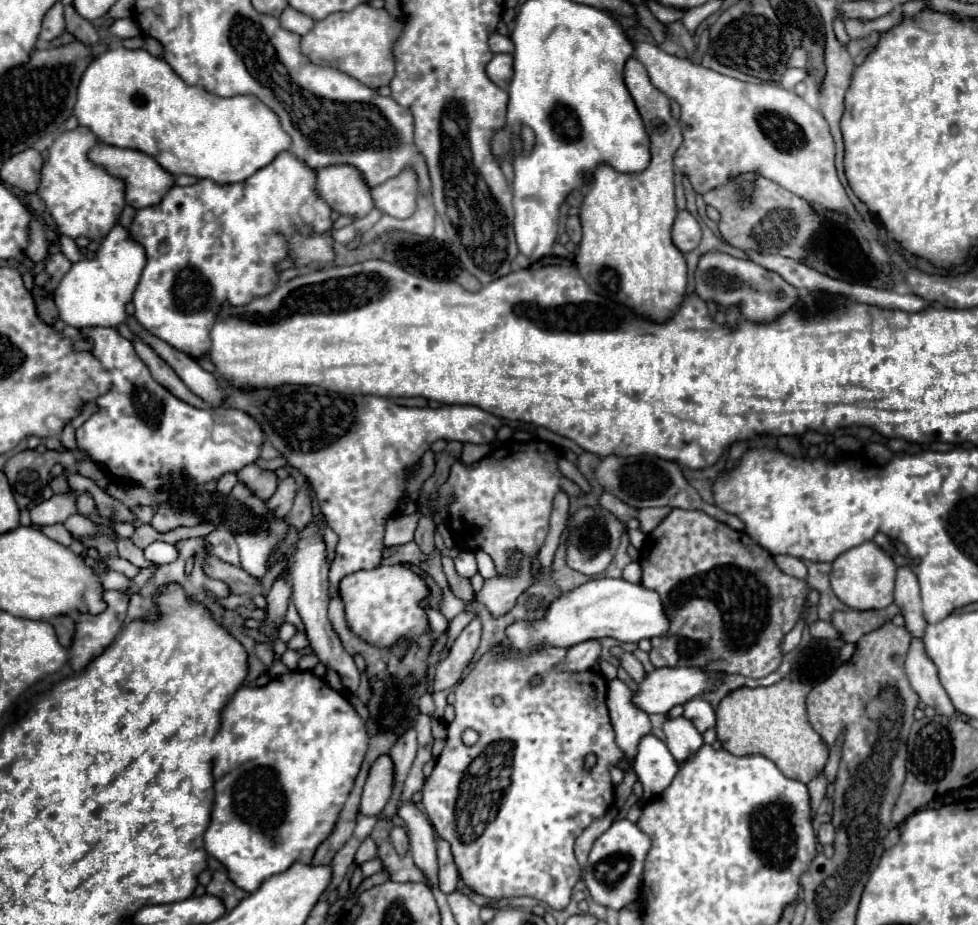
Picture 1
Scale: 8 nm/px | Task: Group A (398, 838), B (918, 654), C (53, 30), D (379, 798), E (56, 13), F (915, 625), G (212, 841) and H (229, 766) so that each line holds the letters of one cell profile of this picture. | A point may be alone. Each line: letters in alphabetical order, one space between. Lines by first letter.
A
B
C E
D
F
G H

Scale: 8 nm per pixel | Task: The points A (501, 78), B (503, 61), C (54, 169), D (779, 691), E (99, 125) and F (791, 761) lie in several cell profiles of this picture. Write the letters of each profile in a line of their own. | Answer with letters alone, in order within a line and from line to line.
A B
C
D F
E

